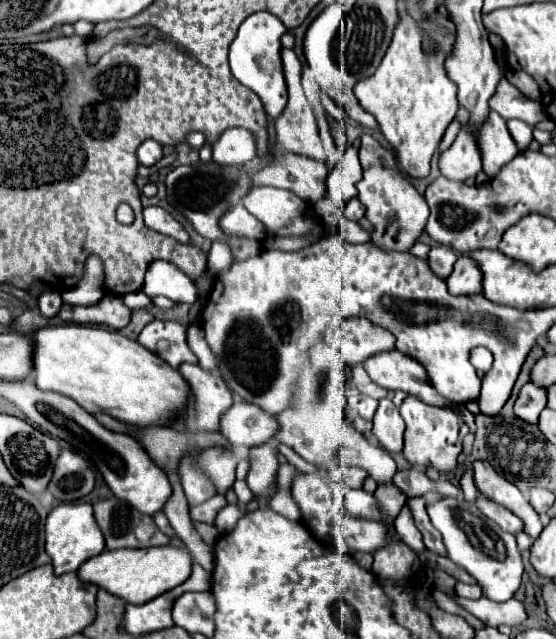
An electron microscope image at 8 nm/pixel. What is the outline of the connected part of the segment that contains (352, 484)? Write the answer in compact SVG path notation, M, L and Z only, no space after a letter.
M343 466L341 472L343 472L343 476L345 476L345 486L347 486L347 488L361 488L361 486L363 486L363 480L367 478L367 472L361 470L361 468Z

